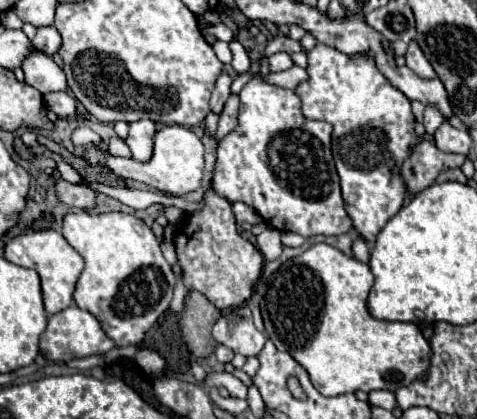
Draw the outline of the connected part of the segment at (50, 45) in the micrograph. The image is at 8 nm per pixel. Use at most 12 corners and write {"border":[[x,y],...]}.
{"border":[[54,25],[38,27],[34,47],[54,55],[60,47],[60,33]]}

